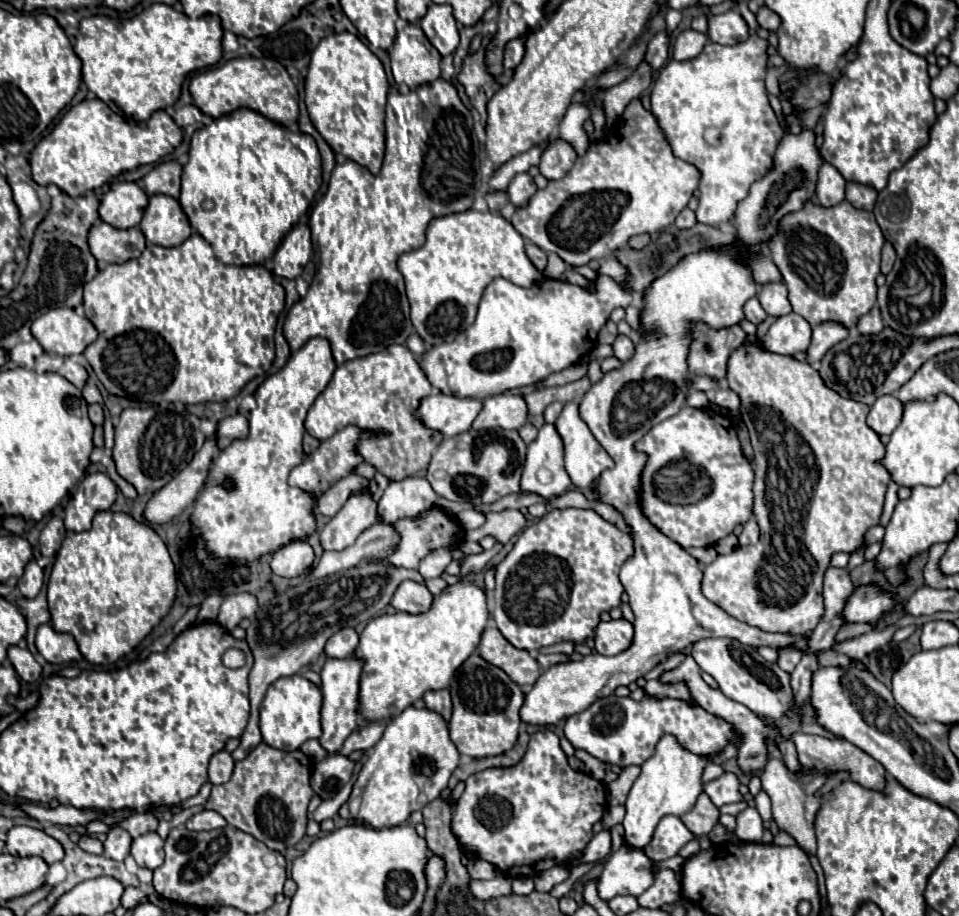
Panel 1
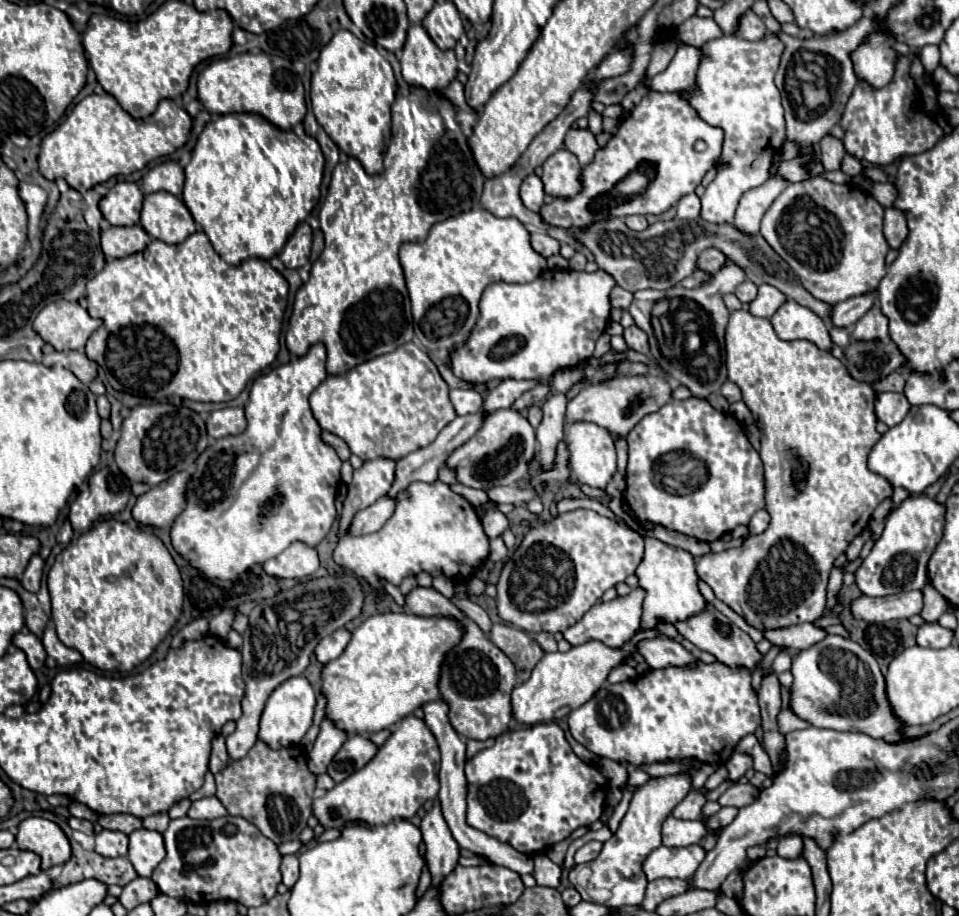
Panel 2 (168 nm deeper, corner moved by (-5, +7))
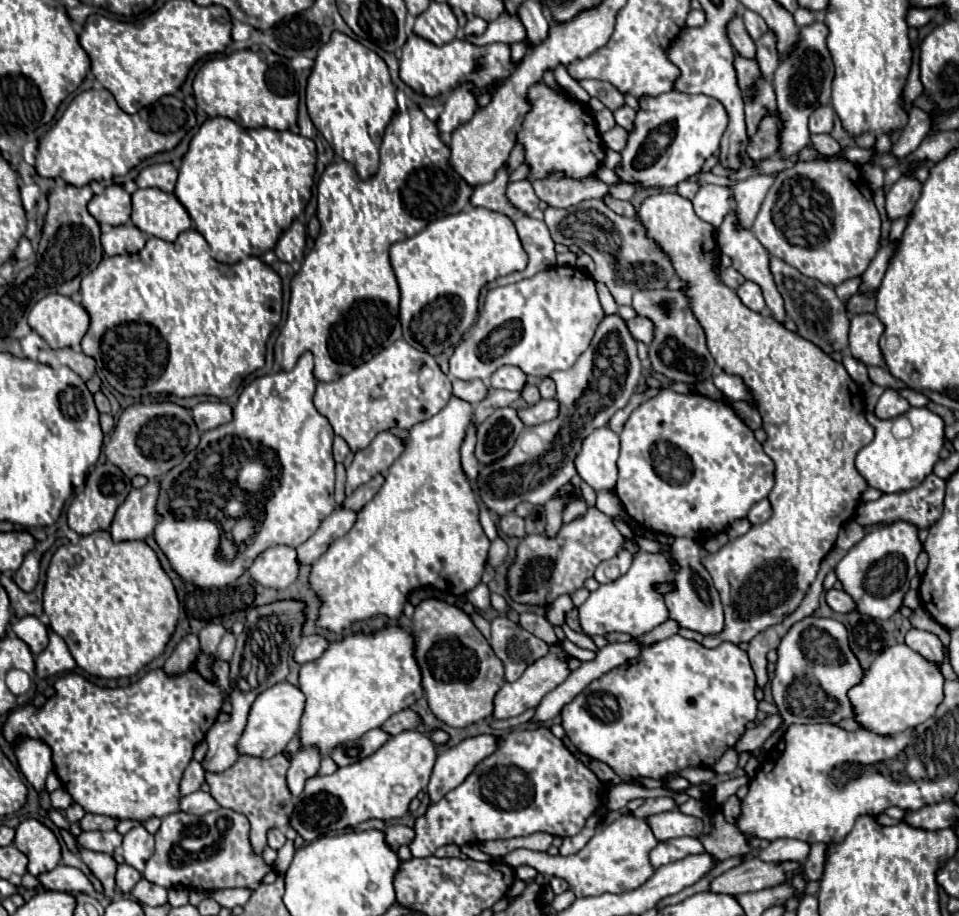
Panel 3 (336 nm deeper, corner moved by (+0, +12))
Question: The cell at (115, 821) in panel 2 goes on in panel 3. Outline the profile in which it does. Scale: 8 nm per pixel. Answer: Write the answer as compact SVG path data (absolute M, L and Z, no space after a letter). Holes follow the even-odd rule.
M84 814L84 818L78 822L82 830L114 830L118 820L102 814Z

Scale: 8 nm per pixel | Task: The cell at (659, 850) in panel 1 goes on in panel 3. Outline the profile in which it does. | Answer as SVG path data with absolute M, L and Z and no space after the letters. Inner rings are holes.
M670 810L662 814L654 814L646 818L650 830L654 832L656 840L670 840L678 836L700 836L702 834L702 820L694 816L686 816L680 810Z

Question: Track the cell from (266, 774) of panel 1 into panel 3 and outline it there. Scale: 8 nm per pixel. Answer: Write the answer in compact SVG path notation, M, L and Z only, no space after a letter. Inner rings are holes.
M276 754L268 760L254 756L240 756L234 766L220 774L206 774L206 782L210 786L210 794L222 808L230 808L234 812L244 814L250 820L250 844L254 852L262 854L266 848L266 832L270 828L284 828L290 822L290 814L294 810L292 796L286 786L286 770L290 762Z

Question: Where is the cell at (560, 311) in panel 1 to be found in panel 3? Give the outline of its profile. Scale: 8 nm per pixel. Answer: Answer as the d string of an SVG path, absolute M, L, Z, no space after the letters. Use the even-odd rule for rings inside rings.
M554 266L514 284L488 290L484 310L470 334L454 348L448 374L458 380L488 382L500 366L518 366L530 376L548 376L554 370L572 368L588 348L604 310L594 280L584 270Z

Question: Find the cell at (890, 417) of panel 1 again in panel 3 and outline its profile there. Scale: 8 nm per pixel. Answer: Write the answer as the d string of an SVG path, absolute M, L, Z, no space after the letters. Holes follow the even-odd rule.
M886 388L884 394L880 396L878 404L876 404L876 416L880 420L890 420L890 418L904 414L908 408L910 408L910 404L908 404L906 398L902 398L896 390Z

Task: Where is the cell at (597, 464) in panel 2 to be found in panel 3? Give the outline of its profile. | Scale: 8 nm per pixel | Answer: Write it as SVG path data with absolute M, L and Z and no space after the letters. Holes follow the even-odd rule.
M610 428L594 430L582 446L576 458L576 470L584 482L588 482L596 492L614 490L616 484L616 460L618 460L618 436Z

